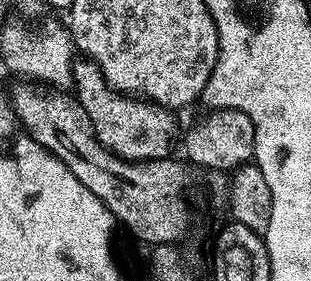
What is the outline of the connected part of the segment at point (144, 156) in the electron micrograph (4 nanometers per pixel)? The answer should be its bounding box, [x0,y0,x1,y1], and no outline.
[72,56,177,162]

